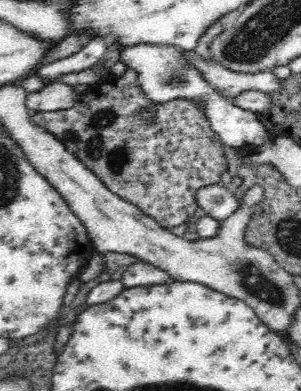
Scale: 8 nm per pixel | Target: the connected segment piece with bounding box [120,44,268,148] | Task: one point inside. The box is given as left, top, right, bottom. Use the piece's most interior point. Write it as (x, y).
(164, 73)

